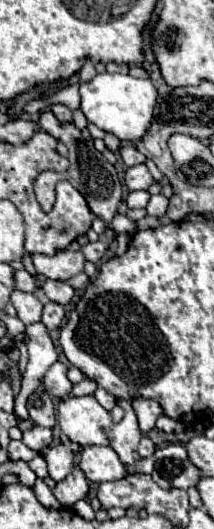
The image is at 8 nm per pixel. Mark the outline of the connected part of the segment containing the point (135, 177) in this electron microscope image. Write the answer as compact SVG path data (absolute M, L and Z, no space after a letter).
M138 164L138 166L132 166L126 170L124 182L126 182L128 190L134 192L134 190L148 190L148 186L154 182L154 178L148 172L146 164Z

